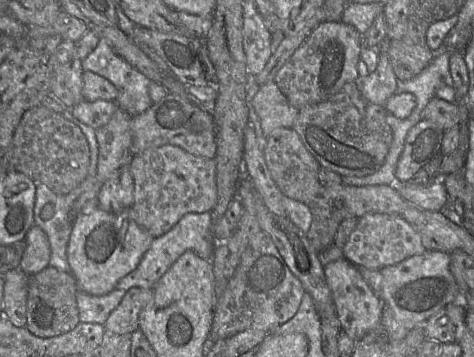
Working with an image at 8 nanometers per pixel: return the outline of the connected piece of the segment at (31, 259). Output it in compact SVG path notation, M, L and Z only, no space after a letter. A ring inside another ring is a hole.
M33 225L24 239L25 250L18 267L27 275L34 275L49 265L50 245L46 233Z

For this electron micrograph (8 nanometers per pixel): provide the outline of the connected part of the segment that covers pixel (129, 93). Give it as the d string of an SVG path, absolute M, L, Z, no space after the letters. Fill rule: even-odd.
M104 38L82 60L82 67L109 80L118 90L118 107L130 115L138 115L153 104L149 94L152 80L118 56Z

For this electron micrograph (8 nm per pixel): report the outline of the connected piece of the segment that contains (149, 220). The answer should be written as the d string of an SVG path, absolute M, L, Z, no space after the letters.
M164 145L134 155L129 169L134 180L134 202L126 209L130 217L153 238L167 233L185 214L212 212L217 203L215 158L196 156L178 146Z

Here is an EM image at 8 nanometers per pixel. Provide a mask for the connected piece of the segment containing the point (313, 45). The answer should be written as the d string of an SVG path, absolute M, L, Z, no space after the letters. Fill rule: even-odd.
M324 20L311 32L275 75L274 81L296 109L328 100L337 94L345 84L358 79L358 62L361 59L360 33L343 21Z

